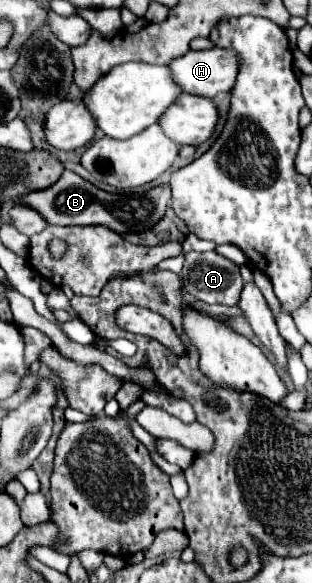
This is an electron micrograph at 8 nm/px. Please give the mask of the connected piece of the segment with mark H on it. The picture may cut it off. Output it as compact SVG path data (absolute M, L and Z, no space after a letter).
M218 47L208 51L188 51L186 55L174 59L168 67L174 73L174 81L178 81L184 93L194 93L200 97L214 99L220 93L232 91L238 75L238 53L234 53L232 49L218 49Z

